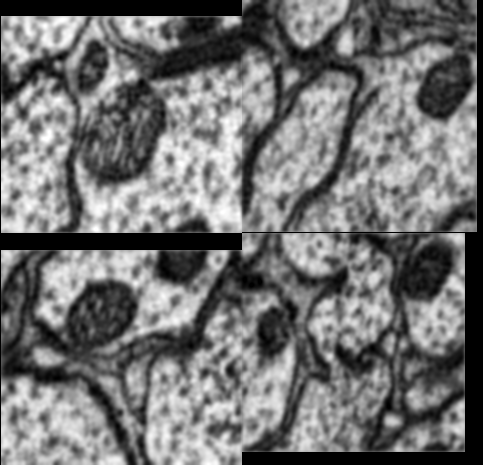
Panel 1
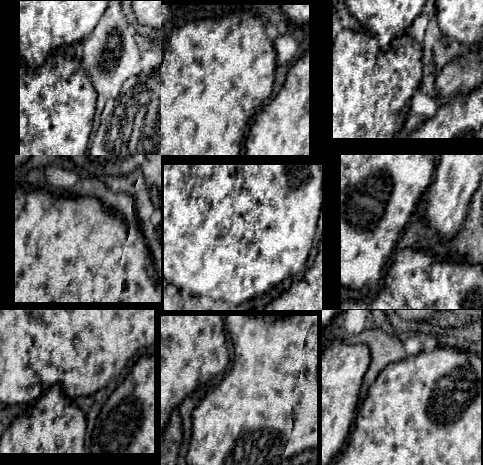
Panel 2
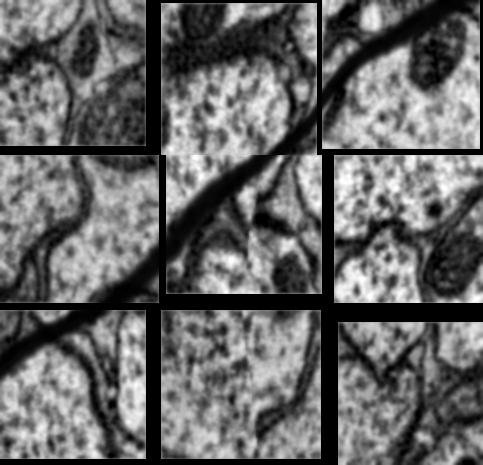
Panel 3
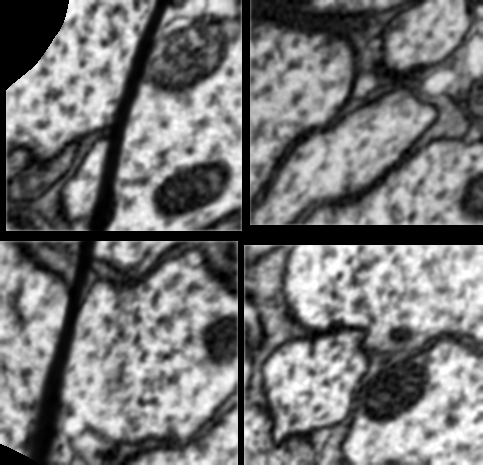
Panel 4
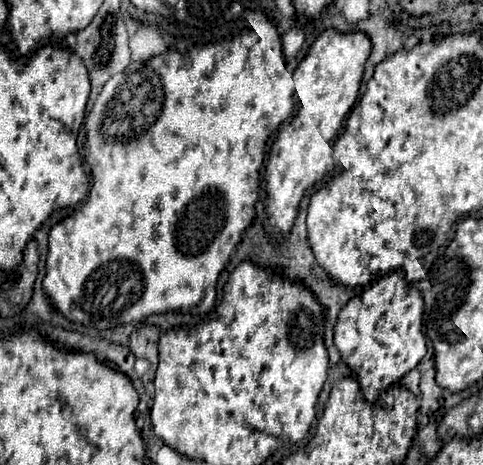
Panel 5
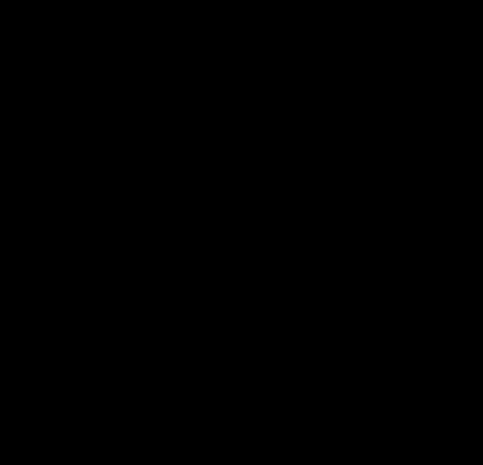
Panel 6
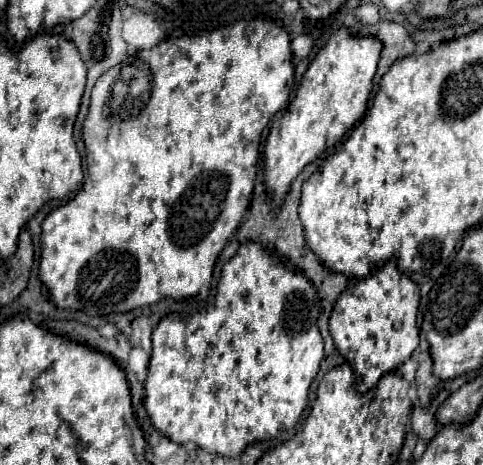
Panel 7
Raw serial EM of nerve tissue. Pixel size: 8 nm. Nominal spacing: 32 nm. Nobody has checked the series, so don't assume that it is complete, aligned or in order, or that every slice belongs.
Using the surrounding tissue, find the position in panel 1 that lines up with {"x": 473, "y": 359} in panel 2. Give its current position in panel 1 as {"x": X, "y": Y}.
{"x": 467, "y": 49}

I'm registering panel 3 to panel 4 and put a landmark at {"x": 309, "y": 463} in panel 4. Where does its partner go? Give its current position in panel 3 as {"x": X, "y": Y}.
{"x": 417, "y": 385}

